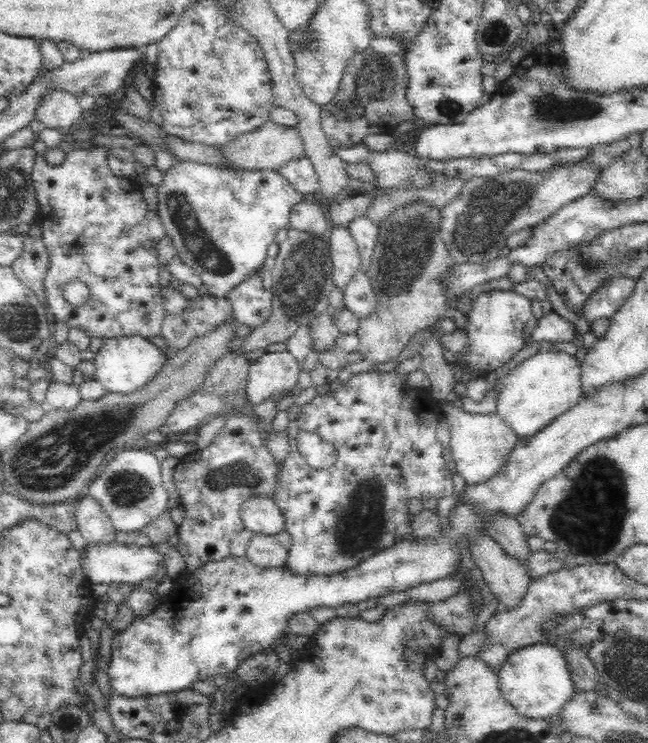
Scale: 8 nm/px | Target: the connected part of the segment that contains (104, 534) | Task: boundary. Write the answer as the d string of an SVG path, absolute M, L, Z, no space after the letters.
M86 492L75 504L75 515L77 518L77 529L84 535L87 542L91 544L110 544L114 541L116 529L111 519L94 498Z

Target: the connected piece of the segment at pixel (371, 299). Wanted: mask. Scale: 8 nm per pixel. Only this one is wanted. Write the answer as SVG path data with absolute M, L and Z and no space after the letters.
M364 271L354 272L345 287L343 296L345 309L356 313L362 319L378 310L380 299L375 295L371 280Z

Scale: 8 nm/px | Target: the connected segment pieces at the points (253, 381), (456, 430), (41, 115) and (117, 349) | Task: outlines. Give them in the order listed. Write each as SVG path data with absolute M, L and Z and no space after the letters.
M288 351L268 352L252 360L245 388L249 402L262 403L280 390L291 390L301 368Z
M446 403L440 406L440 418L448 423L452 432L451 450L456 472L470 485L486 483L486 480L496 475L506 464L519 440L512 427L495 413L470 413Z
M52 88L38 102L38 107L34 110L34 118L48 128L68 129L74 127L82 112L83 109L74 94L63 88Z
M142 336L105 339L95 353L95 379L102 383L107 392L126 394L145 386L167 361L162 350Z

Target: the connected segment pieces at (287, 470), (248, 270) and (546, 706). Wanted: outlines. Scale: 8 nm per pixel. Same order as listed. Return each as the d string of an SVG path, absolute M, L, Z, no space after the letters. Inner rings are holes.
M371 372L358 373L350 377L347 381L341 383L341 387L328 391L323 395L316 395L310 402L301 406L297 418L290 421L287 427L288 437L290 439L289 453L285 456L284 461L281 462L279 468L279 475L277 476L278 488L273 494L273 500L282 511L283 519L285 522L285 530L287 530L292 537L292 545L288 550L287 567L295 574L309 576L314 574L322 574L330 576L344 572L349 568L358 566L364 559L370 555L376 554L382 549L388 548L391 544L401 540L402 537L411 531L411 514L408 511L408 501L414 498L424 501L429 498L439 500L454 494L454 481L452 481L453 472L446 469L446 461L442 457L442 446L437 440L436 428L438 422L428 422L426 412L436 412L438 406L428 406L424 410L422 406L426 406L426 402L420 402L418 398L419 388L408 384L406 379L408 374L398 375L398 373L388 374L385 376L374 376ZM300 431L313 432L318 434L325 442L332 444L338 453L336 462L330 467L325 469L313 469L307 464L304 455L298 450L298 434Z
M180 161L174 165L174 168L170 168L168 172L163 174L164 182L162 186L157 188L158 193L158 211L160 221L164 225L166 230L165 234L172 239L172 243L178 250L177 256L186 263L186 266L193 268L195 274L203 280L203 283L207 286L208 292L213 297L228 297L228 292L238 286L242 280L246 280L248 276L252 276L254 272L258 272L258 268L268 261L266 252L268 252L268 246L275 240L275 235L285 227L289 226L289 214L293 210L294 205L298 205L302 201L302 195L277 172L274 170L264 171L248 171L243 169L230 168L216 168L208 164L199 164L190 161Z
M549 643L532 644L508 655L498 669L498 688L518 715L547 721L558 717L579 691L572 681L565 653Z

